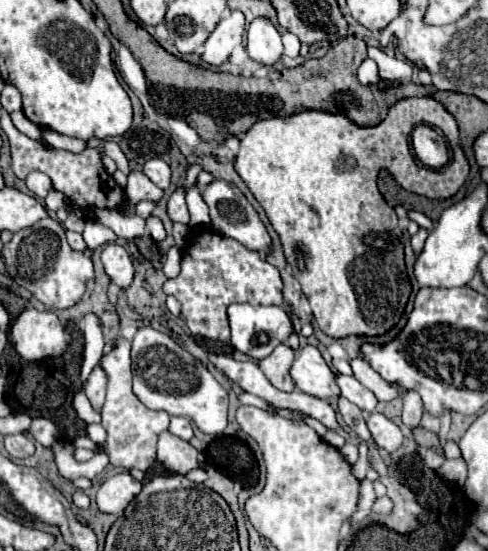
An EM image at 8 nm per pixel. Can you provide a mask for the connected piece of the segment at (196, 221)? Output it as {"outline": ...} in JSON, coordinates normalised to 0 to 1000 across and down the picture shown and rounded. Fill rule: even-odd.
{"outline":[[[395,339],[387,350],[383,350],[383,376],[387,376],[387,387],[391,387],[391,405],[387,412],[424,412],[432,401],[428,401],[428,379],[424,379],[424,368],[416,365],[412,358],[412,347],[404,339]]]}

